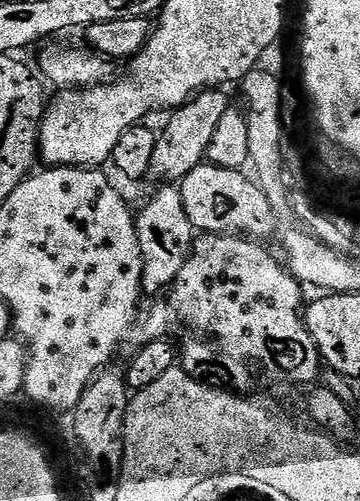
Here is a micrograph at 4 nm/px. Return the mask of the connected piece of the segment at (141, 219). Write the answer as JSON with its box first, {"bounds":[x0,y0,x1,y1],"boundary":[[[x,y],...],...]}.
{"bounds":[136,185,196,296],"boundary":[[[162,185],[150,199],[150,204],[136,215],[138,240],[142,249],[142,289],[147,296],[158,295],[169,288],[174,278],[184,269],[194,248],[196,229],[184,207],[182,192],[177,186]]]}

